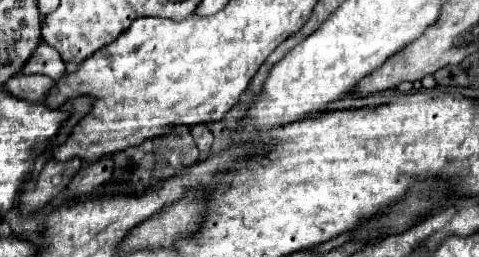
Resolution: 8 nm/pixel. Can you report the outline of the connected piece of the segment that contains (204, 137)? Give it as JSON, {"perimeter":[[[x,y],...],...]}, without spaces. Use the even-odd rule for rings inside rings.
{"perimeter":[[[200,124],[200,126],[192,126],[190,134],[194,136],[194,140],[198,144],[198,150],[202,152],[200,158],[206,158],[210,154],[210,146],[212,146],[212,132],[208,130],[206,124]]]}

